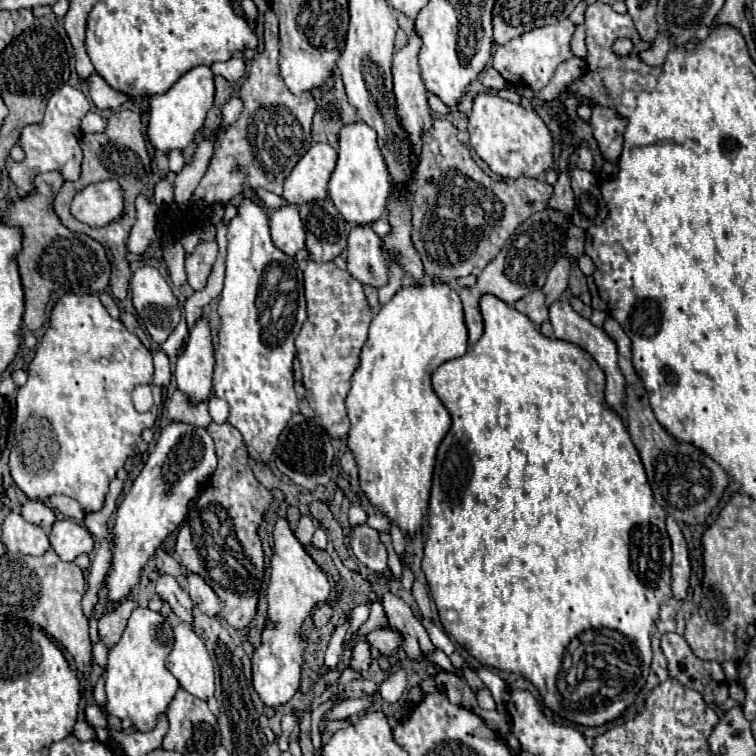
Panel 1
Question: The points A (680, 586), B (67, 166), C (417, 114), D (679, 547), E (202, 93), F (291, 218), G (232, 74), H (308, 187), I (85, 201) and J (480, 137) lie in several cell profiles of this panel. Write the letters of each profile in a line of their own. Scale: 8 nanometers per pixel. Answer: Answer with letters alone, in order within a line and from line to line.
A D
B
C
E
F
G
H
I
J

